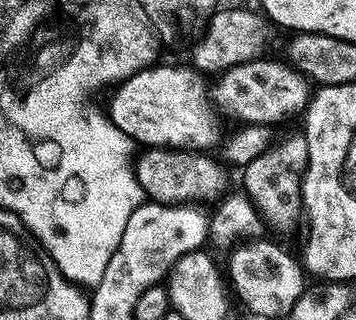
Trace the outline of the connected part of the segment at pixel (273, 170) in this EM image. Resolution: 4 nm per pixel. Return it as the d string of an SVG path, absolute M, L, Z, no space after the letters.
M305 132L290 133L283 141L275 140L262 155L256 156L244 168L242 181L247 197L257 206L265 222L274 229L290 229L303 214L302 177L308 163L308 143Z

